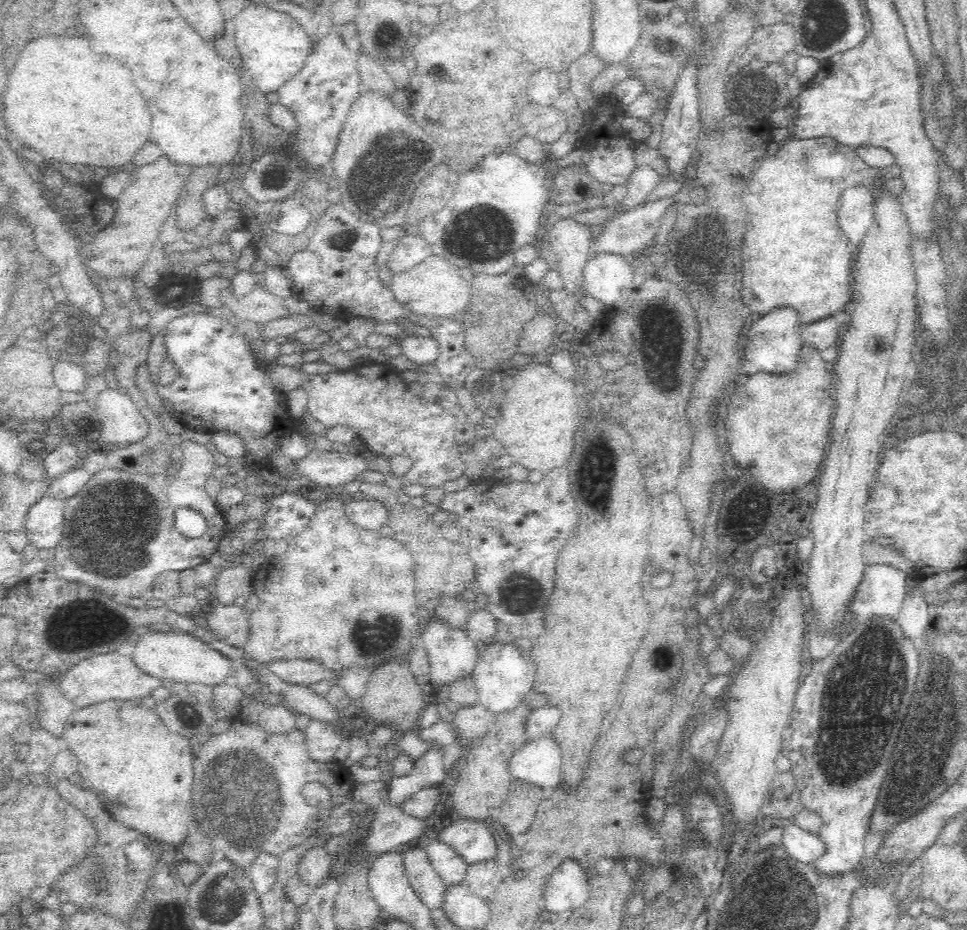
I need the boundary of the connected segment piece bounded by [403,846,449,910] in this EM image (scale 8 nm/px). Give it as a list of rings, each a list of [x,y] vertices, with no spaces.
[[[414,848],[403,854],[408,878],[418,896],[429,905],[436,909],[443,906],[448,884],[440,876],[440,873],[432,866],[427,856],[425,848]]]

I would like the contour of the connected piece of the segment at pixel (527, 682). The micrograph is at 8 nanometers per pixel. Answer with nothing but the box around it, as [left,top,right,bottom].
[471,644,534,712]

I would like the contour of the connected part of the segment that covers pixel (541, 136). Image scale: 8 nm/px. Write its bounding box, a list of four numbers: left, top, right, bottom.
[520,104,566,146]

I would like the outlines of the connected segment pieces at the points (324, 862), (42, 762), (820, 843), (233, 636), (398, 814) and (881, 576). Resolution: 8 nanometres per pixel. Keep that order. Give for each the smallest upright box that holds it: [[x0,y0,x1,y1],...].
[[298,847,336,886],[26,730,64,774],[781,822,828,862],[204,601,249,646],[367,801,428,858],[853,564,906,618]]

